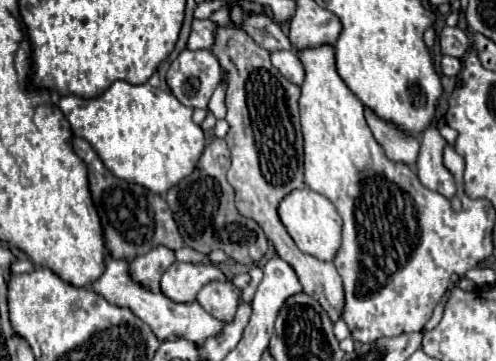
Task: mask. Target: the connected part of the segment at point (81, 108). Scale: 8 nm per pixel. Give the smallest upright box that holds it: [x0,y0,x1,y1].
[60,81,206,195]

